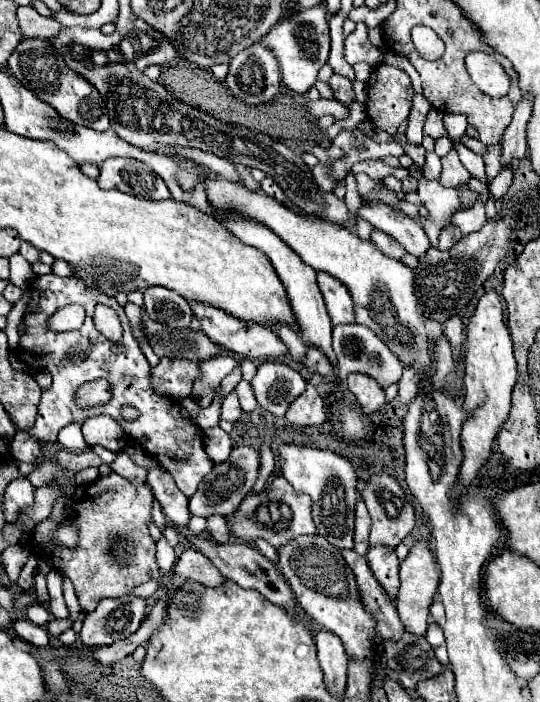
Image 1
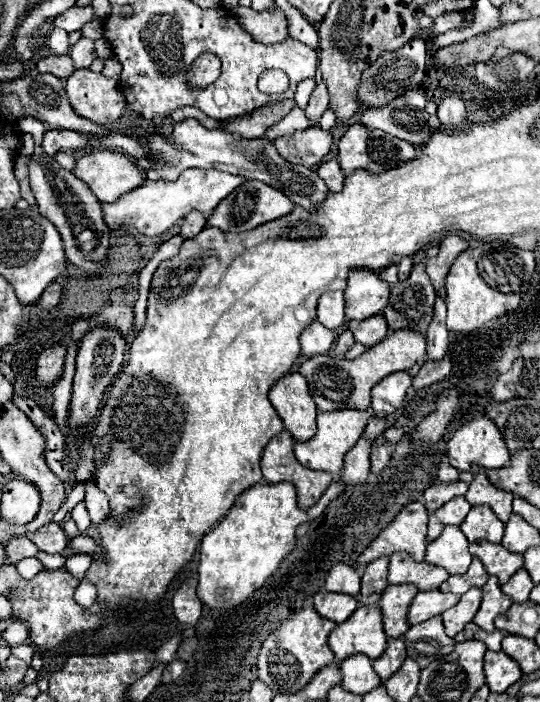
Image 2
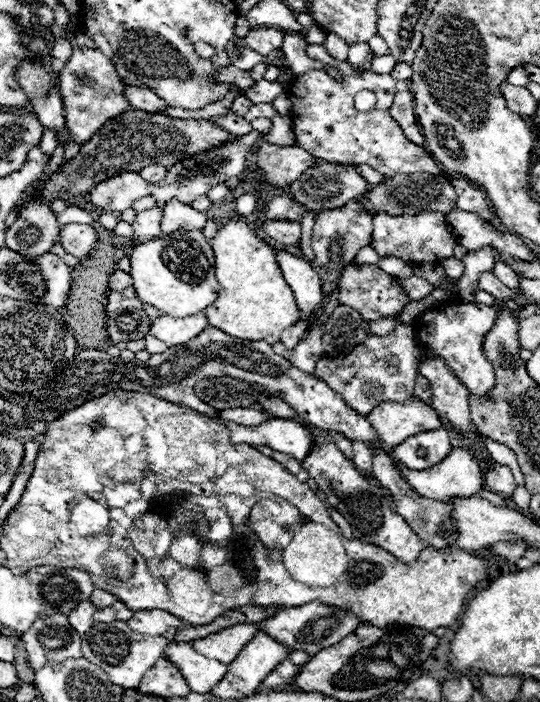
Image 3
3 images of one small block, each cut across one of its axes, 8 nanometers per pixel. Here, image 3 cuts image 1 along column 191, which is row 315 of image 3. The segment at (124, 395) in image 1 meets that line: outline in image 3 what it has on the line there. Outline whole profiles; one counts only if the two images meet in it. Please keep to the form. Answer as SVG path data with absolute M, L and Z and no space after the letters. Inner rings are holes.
M446 304L438 310L428 310L422 314L414 328L416 338L422 348L446 362L450 370L454 370L456 378L468 388L474 396L484 396L494 384L494 370L484 356L484 336L490 332L496 320L496 310L486 304Z

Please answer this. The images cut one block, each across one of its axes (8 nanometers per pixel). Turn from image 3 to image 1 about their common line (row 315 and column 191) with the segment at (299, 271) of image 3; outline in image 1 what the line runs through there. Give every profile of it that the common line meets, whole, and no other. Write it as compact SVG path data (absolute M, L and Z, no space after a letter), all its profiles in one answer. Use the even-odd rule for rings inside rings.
M190 302L192 306L192 314L200 320L202 324L202 332L212 340L216 342L218 346L242 356L242 358L250 358L250 360L256 360L256 358L278 358L282 354L286 354L286 344L268 328L264 326L244 326L242 320L238 318L232 318L230 314L226 314L224 310L220 308L212 308L208 304L202 304L202 302Z

